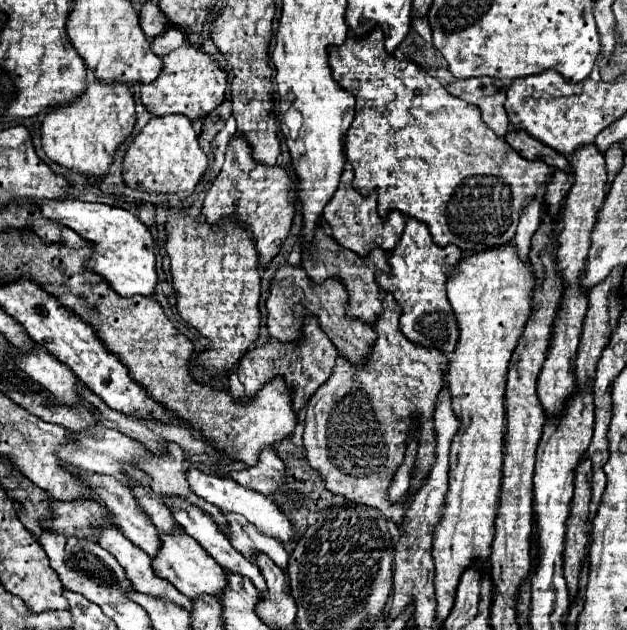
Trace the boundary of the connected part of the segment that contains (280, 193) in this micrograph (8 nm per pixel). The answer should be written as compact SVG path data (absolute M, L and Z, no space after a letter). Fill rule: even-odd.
M240 133L232 135L226 147L224 165L206 191L202 215L210 223L220 221L224 215L244 221L256 239L260 261L268 263L278 253L280 243L286 239L294 211L294 181L290 179L290 173L280 165L264 165L256 161L252 157L248 139Z

